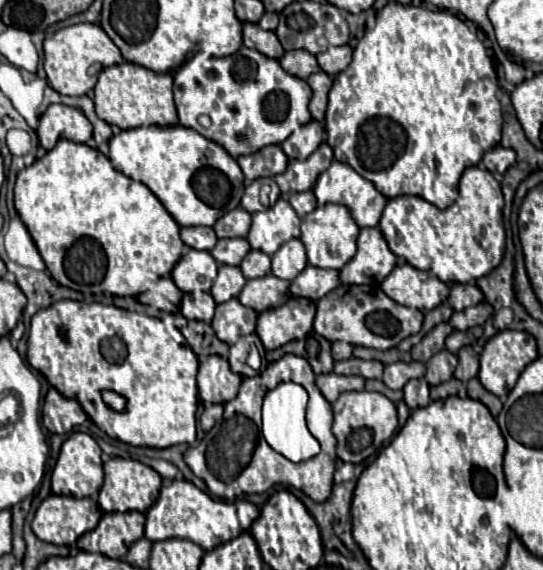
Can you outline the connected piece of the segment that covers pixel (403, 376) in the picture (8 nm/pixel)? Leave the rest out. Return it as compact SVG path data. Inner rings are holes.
M412 361L412 363L392 363L384 367L384 383L390 389L402 389L410 379L424 377L426 367L424 363Z

